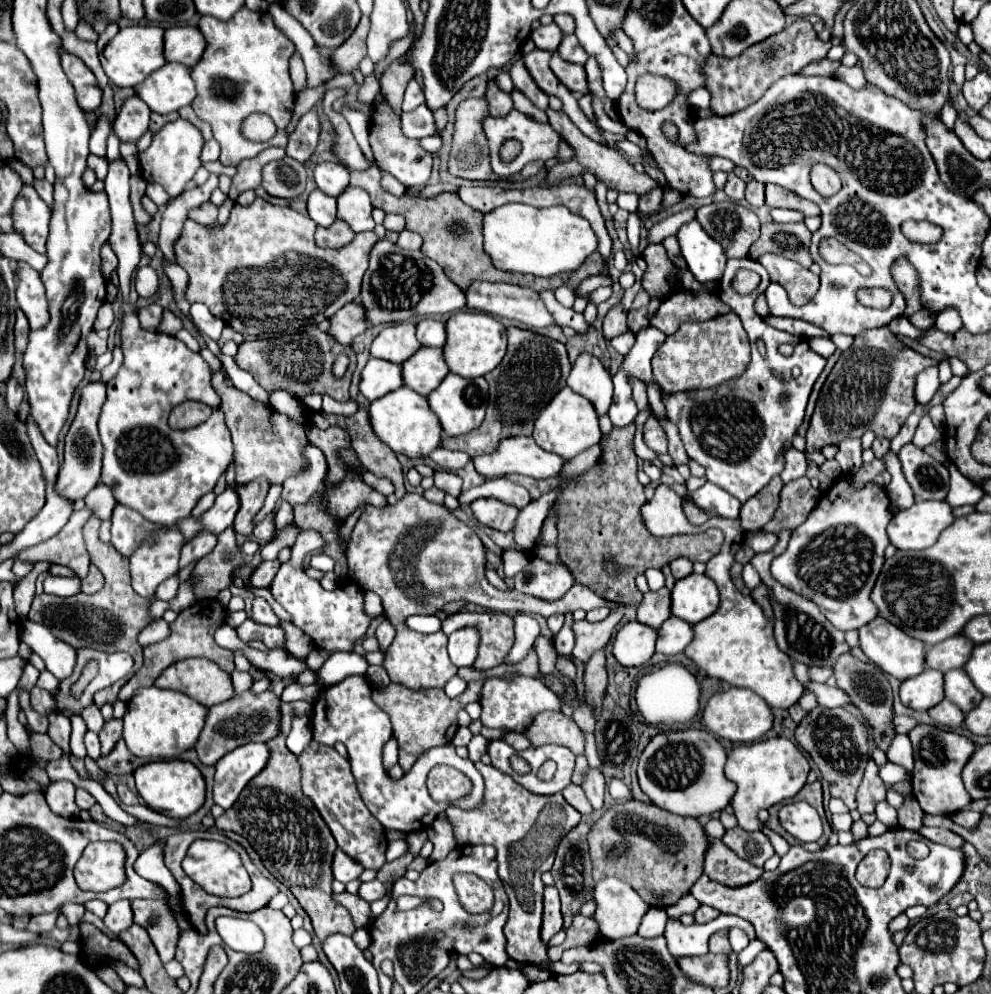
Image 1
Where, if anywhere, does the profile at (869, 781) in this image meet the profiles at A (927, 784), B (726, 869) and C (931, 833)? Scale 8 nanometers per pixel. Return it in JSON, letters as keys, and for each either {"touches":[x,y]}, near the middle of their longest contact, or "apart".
{"A":"apart","B":"apart","C":"apart"}

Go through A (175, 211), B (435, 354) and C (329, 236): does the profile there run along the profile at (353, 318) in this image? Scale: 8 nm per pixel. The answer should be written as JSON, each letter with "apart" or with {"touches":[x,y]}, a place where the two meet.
{"A":"apart","B":"apart","C":"apart"}

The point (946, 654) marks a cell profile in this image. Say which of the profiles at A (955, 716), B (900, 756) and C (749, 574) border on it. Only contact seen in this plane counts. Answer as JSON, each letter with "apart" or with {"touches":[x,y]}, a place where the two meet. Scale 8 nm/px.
{"A":"apart","B":"apart","C":"apart"}

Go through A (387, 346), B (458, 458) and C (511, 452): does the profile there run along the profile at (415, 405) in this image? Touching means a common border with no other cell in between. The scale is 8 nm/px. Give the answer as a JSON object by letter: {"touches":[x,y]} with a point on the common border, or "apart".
{"A":"apart","B":{"touches":[433,449]},"C":"apart"}

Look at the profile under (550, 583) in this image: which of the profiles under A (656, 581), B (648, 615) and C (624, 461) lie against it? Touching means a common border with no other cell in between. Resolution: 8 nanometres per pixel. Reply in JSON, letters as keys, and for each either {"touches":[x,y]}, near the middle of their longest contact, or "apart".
{"A":"apart","B":"apart","C":{"touches":[570,571]}}

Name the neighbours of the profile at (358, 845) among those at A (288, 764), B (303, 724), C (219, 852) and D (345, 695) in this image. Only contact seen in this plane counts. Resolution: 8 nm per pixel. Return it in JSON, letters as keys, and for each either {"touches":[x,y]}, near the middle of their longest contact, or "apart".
{"A":{"touches":[314,804]},"B":{"touches":[305,747]},"C":"apart","D":{"touches":[362,798]}}

